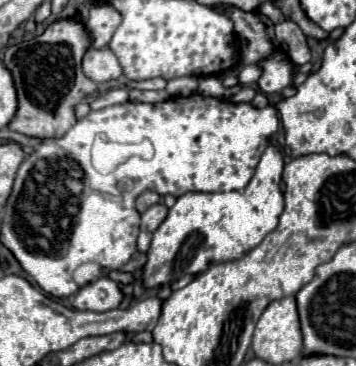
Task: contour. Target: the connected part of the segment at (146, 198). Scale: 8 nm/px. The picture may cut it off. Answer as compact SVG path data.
M145 191L145 193L141 193L141 195L137 197L137 211L143 213L147 207L151 207L151 205L155 205L155 203L159 203L159 201L161 201L161 195L159 195L159 193Z

